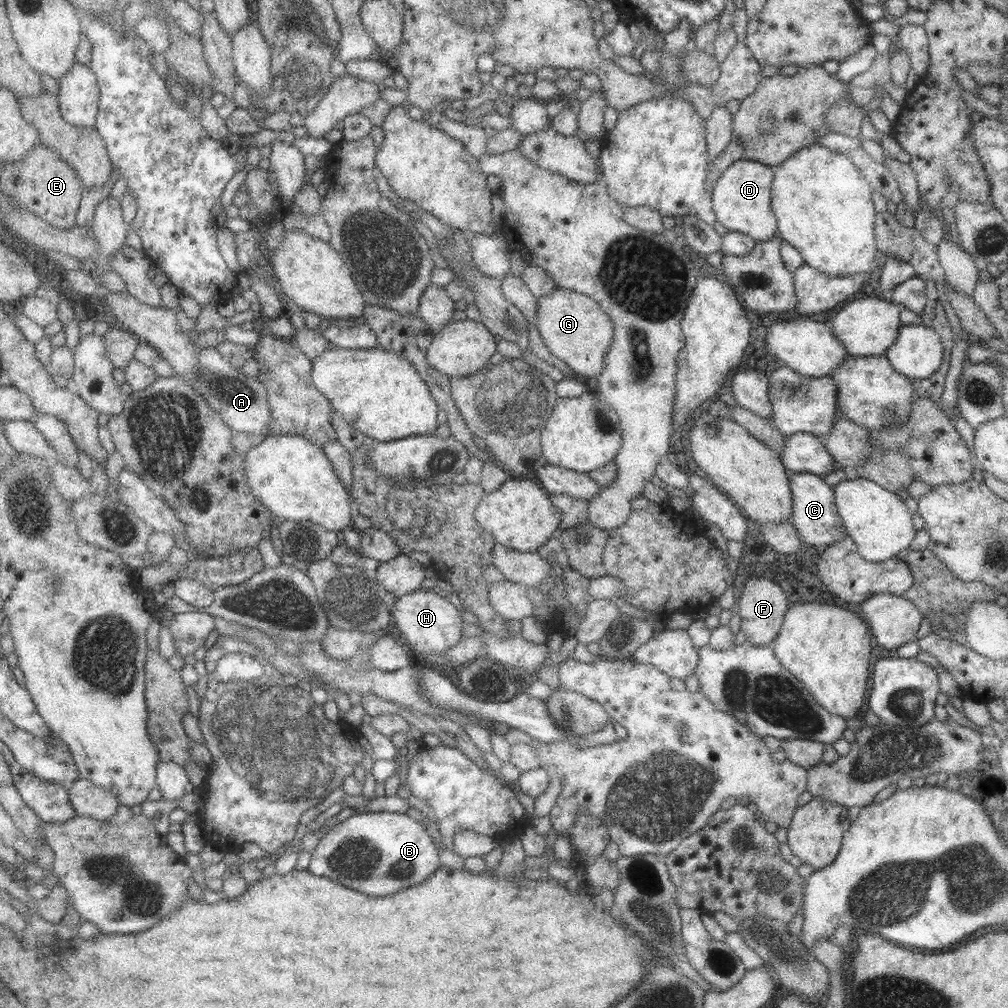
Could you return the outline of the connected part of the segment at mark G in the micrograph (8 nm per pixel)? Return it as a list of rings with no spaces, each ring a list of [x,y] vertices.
[[[559,288],[554,294],[541,298],[538,326],[549,350],[570,366],[572,374],[582,375],[593,382],[604,373],[606,358],[613,345],[614,325],[597,299]]]

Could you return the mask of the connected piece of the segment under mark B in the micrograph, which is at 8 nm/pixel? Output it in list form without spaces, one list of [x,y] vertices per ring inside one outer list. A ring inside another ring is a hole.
[[[362,812],[336,825],[328,834],[322,835],[319,846],[313,852],[313,862],[309,870],[317,876],[332,878],[343,886],[372,897],[392,897],[408,888],[429,882],[444,866],[437,840],[432,838],[431,833],[431,826],[414,820],[410,814]]]

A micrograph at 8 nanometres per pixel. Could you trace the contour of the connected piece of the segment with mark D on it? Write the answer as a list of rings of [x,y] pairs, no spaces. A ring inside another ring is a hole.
[[[742,158],[731,164],[717,178],[711,192],[711,203],[718,222],[729,231],[747,234],[756,241],[770,240],[778,235],[777,218],[771,207],[773,166]]]

